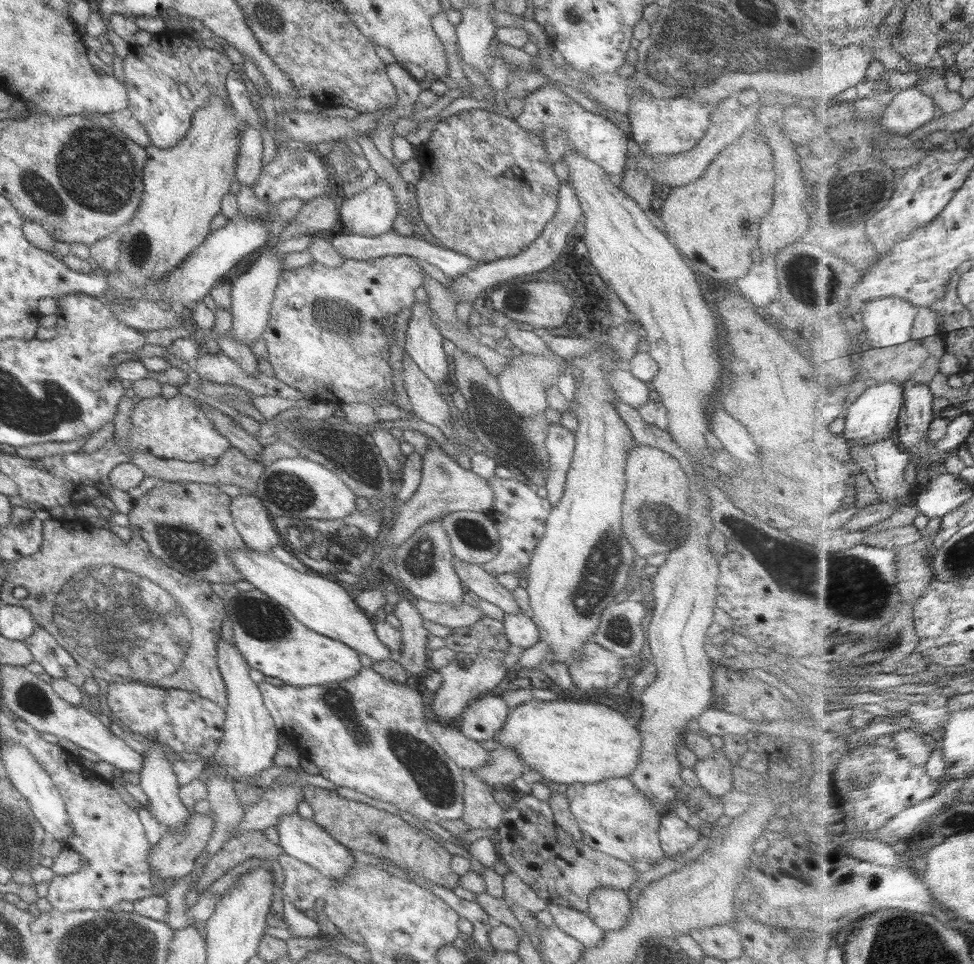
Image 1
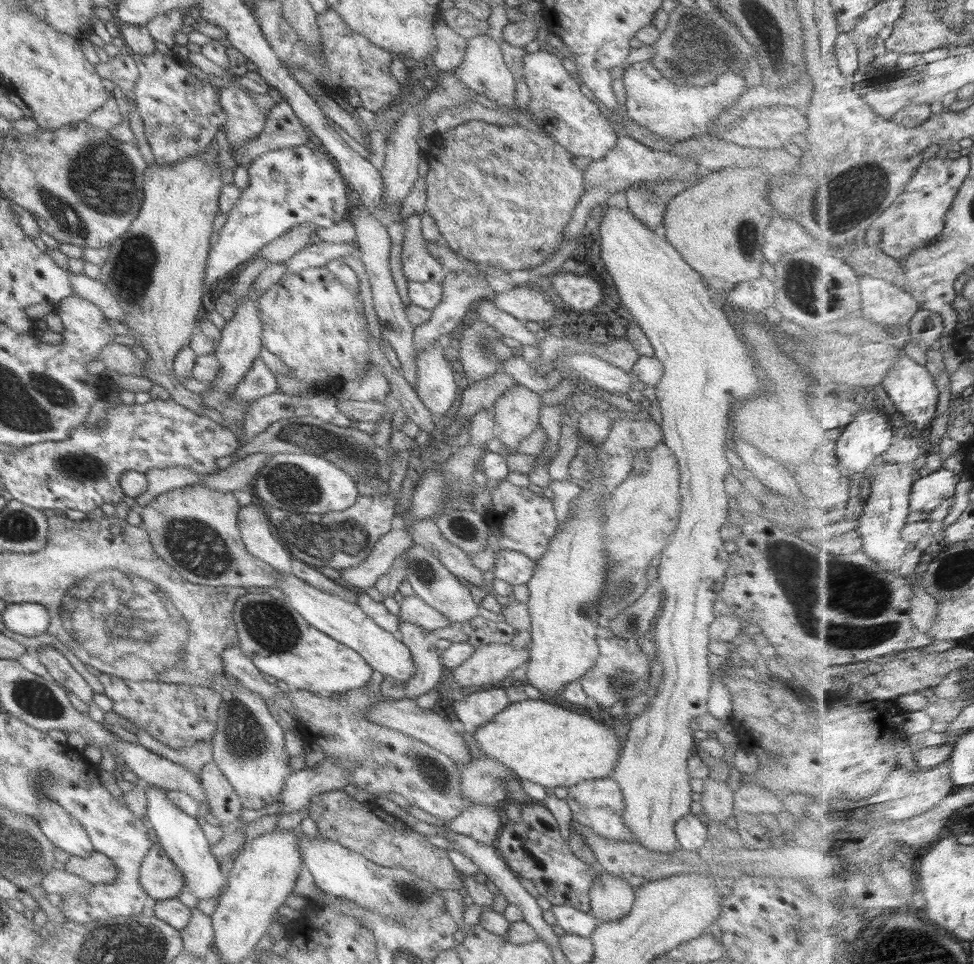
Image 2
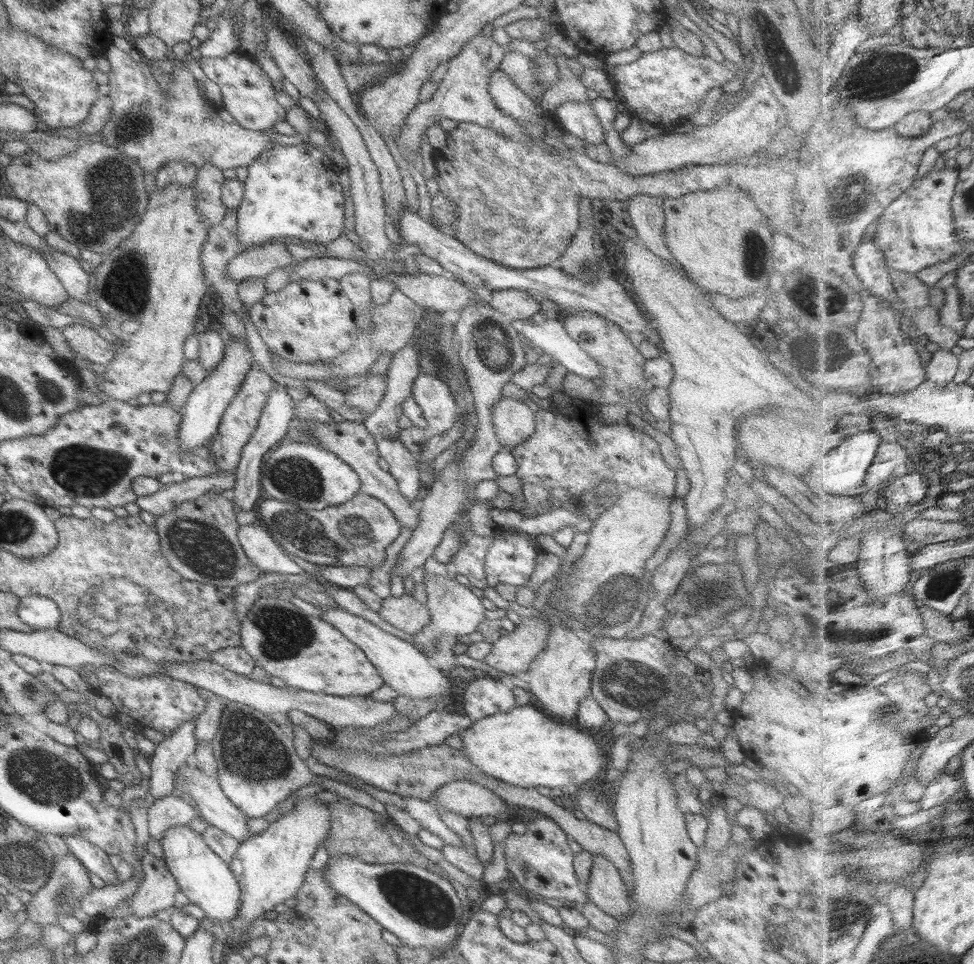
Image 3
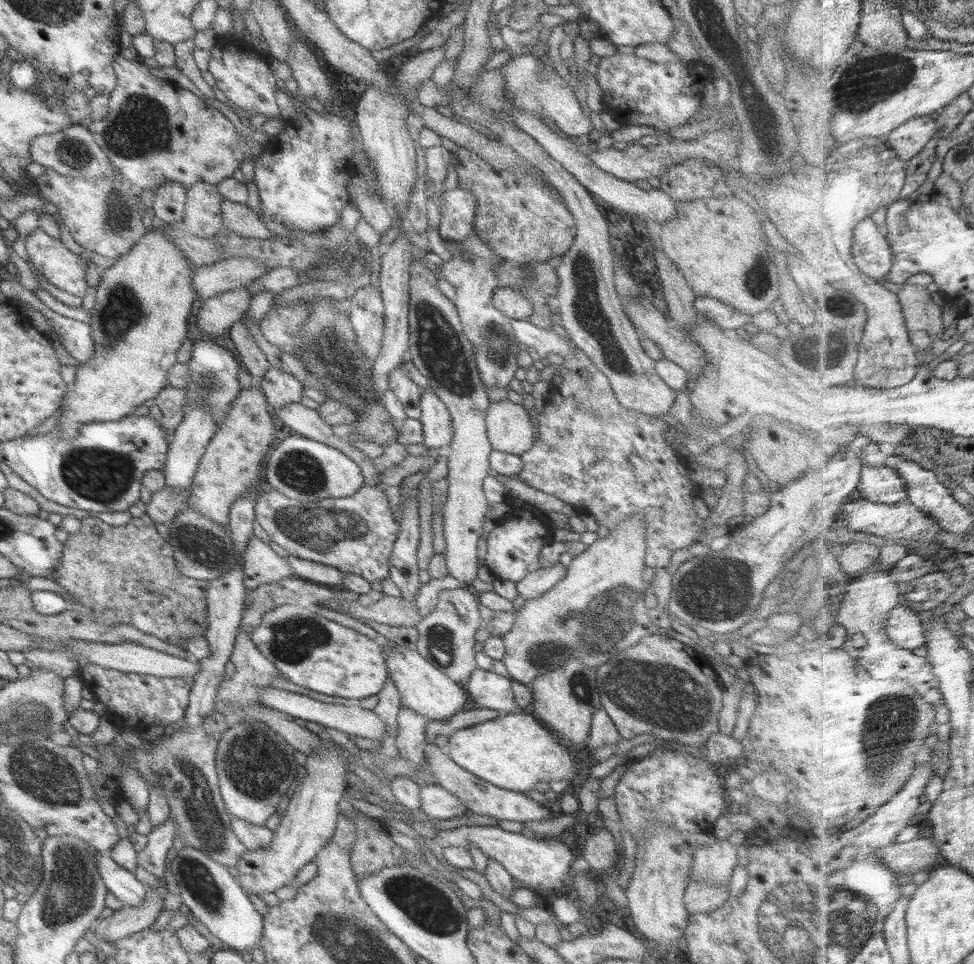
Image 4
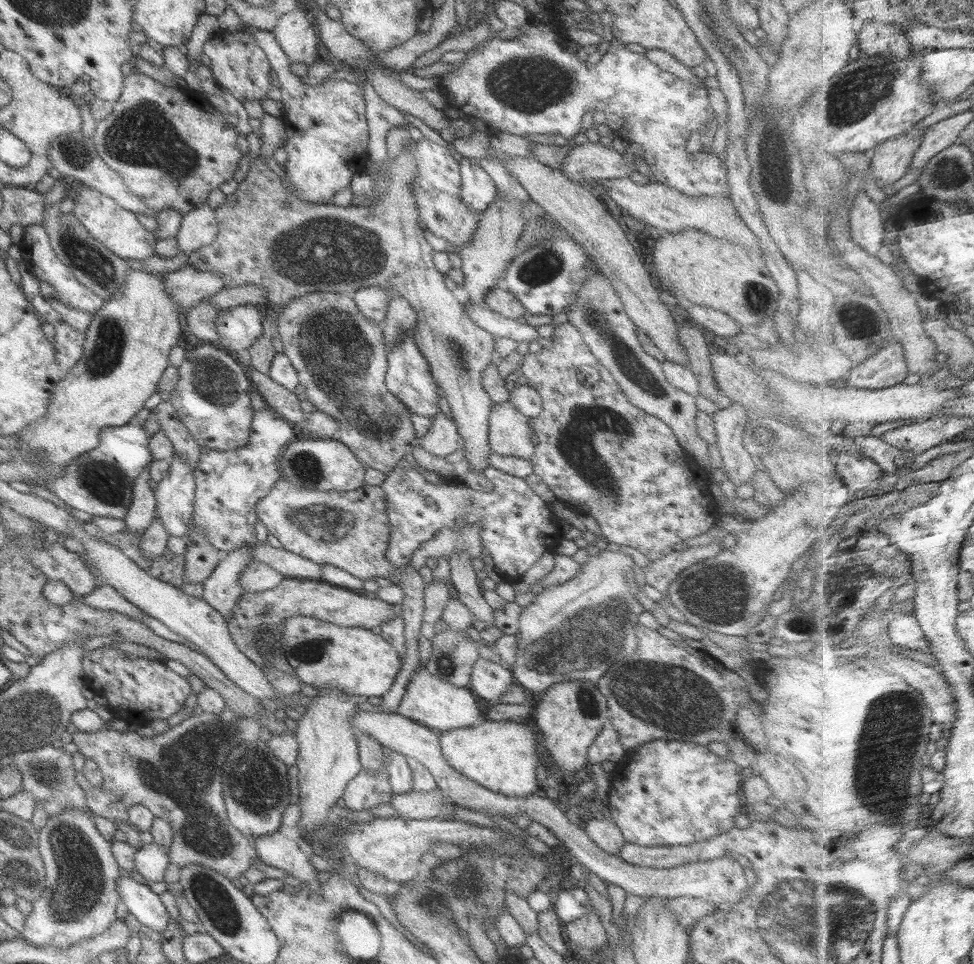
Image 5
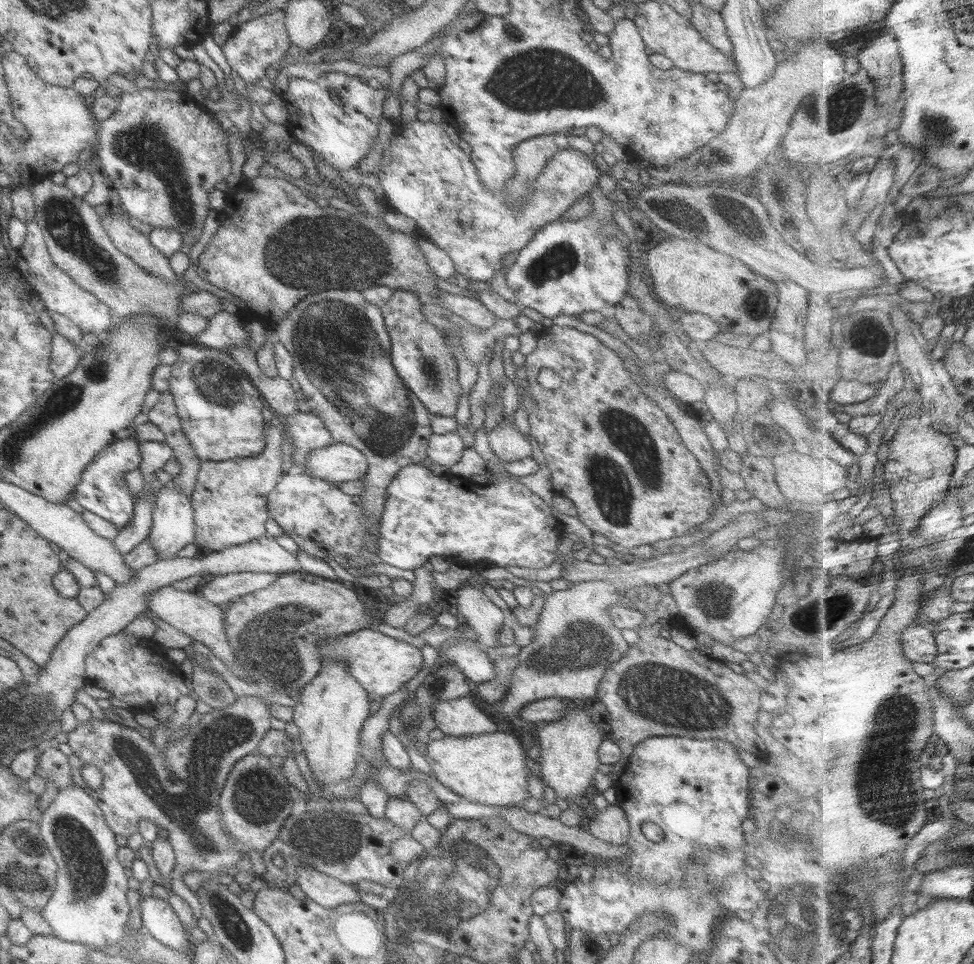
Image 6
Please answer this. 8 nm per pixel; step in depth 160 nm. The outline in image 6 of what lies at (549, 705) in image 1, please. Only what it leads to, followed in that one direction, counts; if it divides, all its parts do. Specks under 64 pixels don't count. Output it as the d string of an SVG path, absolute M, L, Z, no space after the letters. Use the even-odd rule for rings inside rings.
M495 731L463 737L445 735L428 742L424 758L437 782L469 802L491 807L515 807L529 796L525 770L532 765L513 734Z

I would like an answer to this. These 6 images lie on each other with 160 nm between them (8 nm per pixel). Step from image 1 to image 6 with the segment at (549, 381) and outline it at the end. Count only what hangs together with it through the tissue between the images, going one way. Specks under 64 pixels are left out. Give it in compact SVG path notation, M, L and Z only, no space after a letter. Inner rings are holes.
M500 420L495 428L487 431L487 442L493 457L499 462L513 462L530 457L530 442L519 433L515 425Z

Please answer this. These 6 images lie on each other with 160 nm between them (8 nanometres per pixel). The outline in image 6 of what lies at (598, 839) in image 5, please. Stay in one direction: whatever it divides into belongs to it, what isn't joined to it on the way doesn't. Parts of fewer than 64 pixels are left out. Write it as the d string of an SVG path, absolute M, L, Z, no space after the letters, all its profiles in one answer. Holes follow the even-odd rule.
M607 805L587 820L587 832L612 845L621 845L628 839L629 825L621 807Z

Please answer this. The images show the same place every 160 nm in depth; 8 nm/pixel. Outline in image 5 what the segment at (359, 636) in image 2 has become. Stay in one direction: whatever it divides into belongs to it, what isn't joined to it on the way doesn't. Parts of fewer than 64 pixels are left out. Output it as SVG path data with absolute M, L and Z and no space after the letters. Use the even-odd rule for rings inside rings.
M420 666L411 677L396 712L428 729L440 730L441 733L473 726L484 720L470 690L457 688L439 677L431 676L431 673L423 666Z

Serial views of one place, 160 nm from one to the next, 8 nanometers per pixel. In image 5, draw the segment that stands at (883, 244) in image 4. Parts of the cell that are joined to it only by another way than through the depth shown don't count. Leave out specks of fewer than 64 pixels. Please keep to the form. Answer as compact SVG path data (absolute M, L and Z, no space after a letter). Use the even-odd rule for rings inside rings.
M861 191L855 198L850 209L850 225L853 240L858 242L863 251L876 256L881 250L885 238L885 217L879 204L876 204Z

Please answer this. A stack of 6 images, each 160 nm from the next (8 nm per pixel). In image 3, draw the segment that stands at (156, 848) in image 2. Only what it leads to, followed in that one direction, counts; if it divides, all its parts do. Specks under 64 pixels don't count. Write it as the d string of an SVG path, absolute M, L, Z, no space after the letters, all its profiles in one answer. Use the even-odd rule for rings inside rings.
M147 851L142 856L143 879L138 884L137 890L128 898L128 907L133 917L154 917L155 912L159 910L169 910L180 900L178 888L174 878L169 874L167 867L162 859L157 859Z

